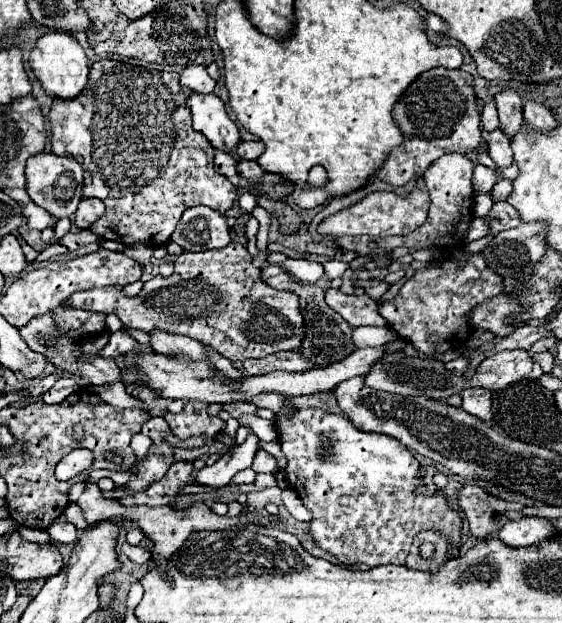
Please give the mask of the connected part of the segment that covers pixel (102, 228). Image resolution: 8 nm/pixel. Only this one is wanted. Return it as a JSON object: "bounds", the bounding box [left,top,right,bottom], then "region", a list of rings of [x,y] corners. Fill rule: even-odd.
{"bounds":[49,59,237,245],"region":[[[101,59],[95,61],[89,69],[89,81],[85,85],[85,89],[73,97],[73,99],[53,99],[53,107],[49,111],[49,123],[51,123],[51,151],[57,155],[73,155],[85,171],[85,187],[83,187],[83,195],[85,197],[99,197],[105,203],[105,213],[91,225],[91,231],[97,233],[103,239],[113,239],[113,241],[121,241],[123,245],[133,245],[137,241],[143,241],[147,245],[165,245],[171,237],[171,233],[175,231],[175,225],[179,223],[181,215],[185,209],[195,207],[195,205],[207,205],[219,213],[225,213],[237,199],[237,187],[221,173],[217,173],[213,169],[213,147],[211,143],[191,127],[191,111],[187,111],[187,95],[191,95],[191,91],[185,87],[181,87],[179,83],[179,73],[167,73],[167,71],[147,71],[145,67],[139,65],[129,65],[123,61],[115,61],[115,59]]]}

